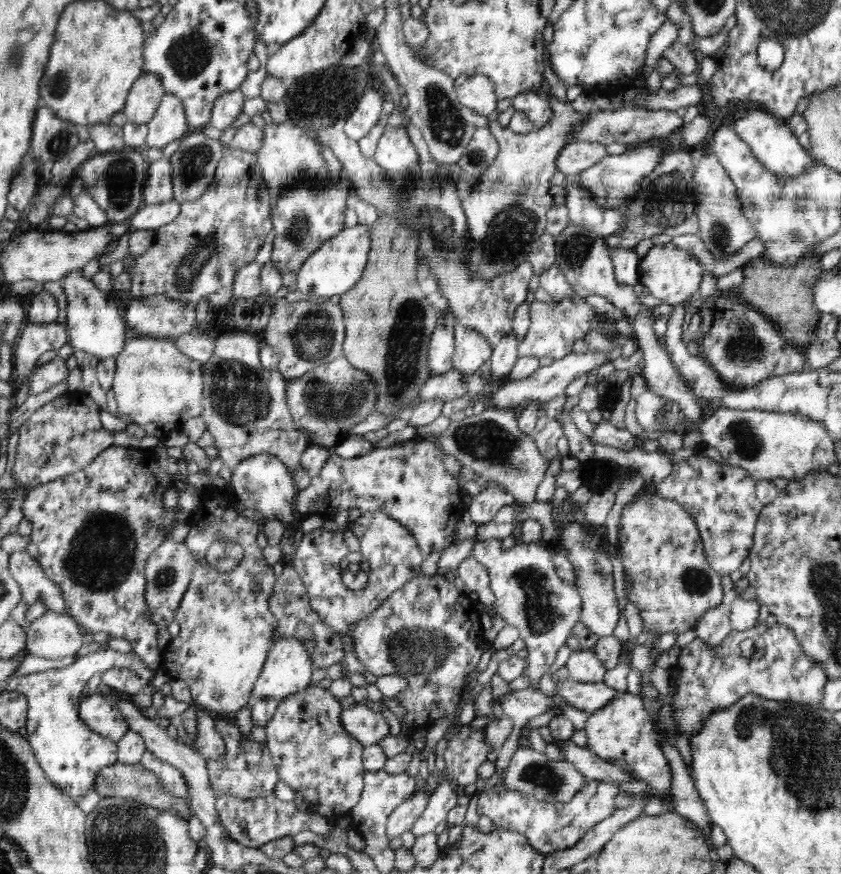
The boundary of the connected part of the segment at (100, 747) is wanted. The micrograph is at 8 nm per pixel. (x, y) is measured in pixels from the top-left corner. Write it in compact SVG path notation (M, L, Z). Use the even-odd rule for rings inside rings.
M114 649L83 655L63 668L12 677L5 686L5 690L26 696L28 710L25 726L32 752L49 781L62 793L68 794L76 804L79 798L88 795L90 790L95 790L94 780L98 770L117 762L117 745L92 731L78 717L78 708L83 700L83 686L93 674L101 672L102 662L110 662L106 670L114 667L112 654L108 656L108 652L114 652Z

